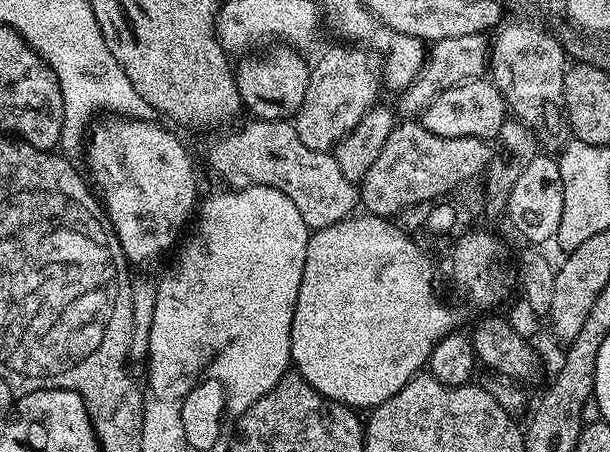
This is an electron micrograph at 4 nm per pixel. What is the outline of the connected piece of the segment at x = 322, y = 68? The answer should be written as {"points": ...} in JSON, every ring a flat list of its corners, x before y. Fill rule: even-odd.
{"points":[[336,46,328,49,309,69,306,95,302,106,293,117,295,132,302,144,310,150,331,151,377,105,378,92,382,90,379,73,372,68,373,57,365,50,352,46]]}

